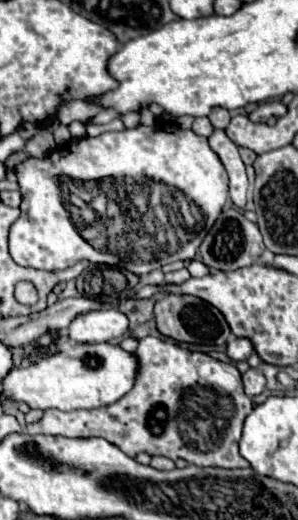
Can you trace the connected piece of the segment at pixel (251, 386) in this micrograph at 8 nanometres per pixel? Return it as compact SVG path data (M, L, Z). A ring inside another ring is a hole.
M249 368L243 374L243 384L245 384L245 394L247 396L257 396L265 390L265 376L257 368Z

